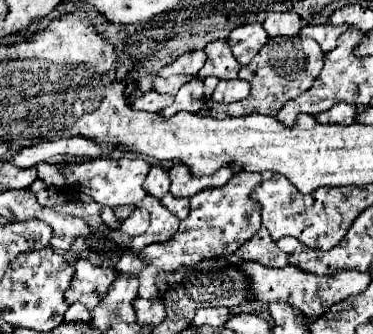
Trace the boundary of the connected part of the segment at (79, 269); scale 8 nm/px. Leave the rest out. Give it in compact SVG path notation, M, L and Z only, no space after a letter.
M78 259L74 263L74 279L66 291L68 305L80 301L88 311L92 311L100 299L108 293L110 285L116 279L116 271L110 267L100 267L88 259Z

